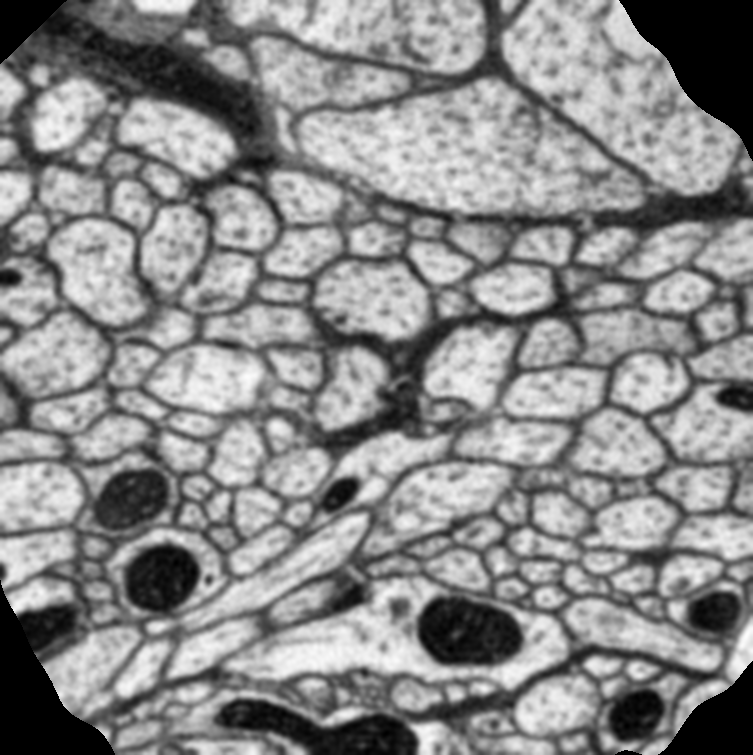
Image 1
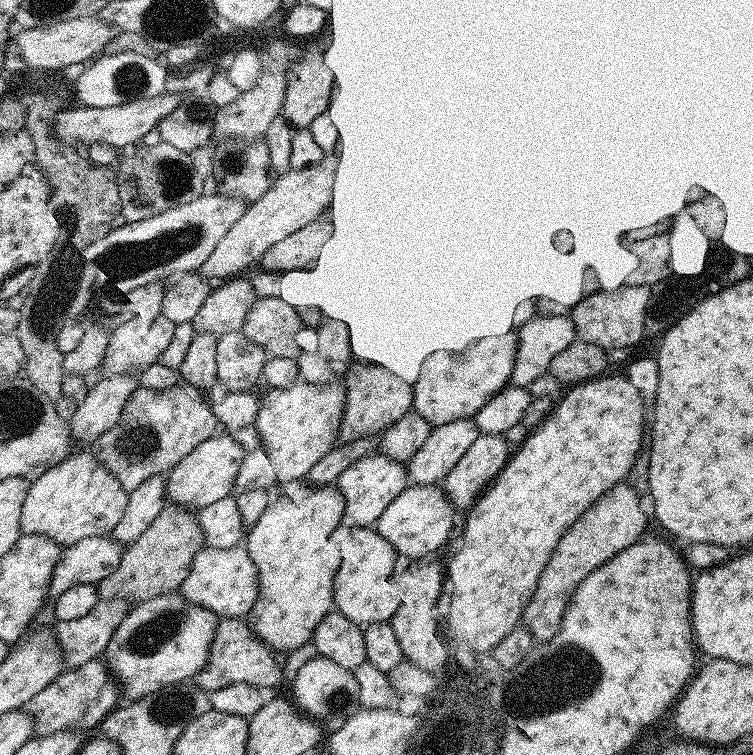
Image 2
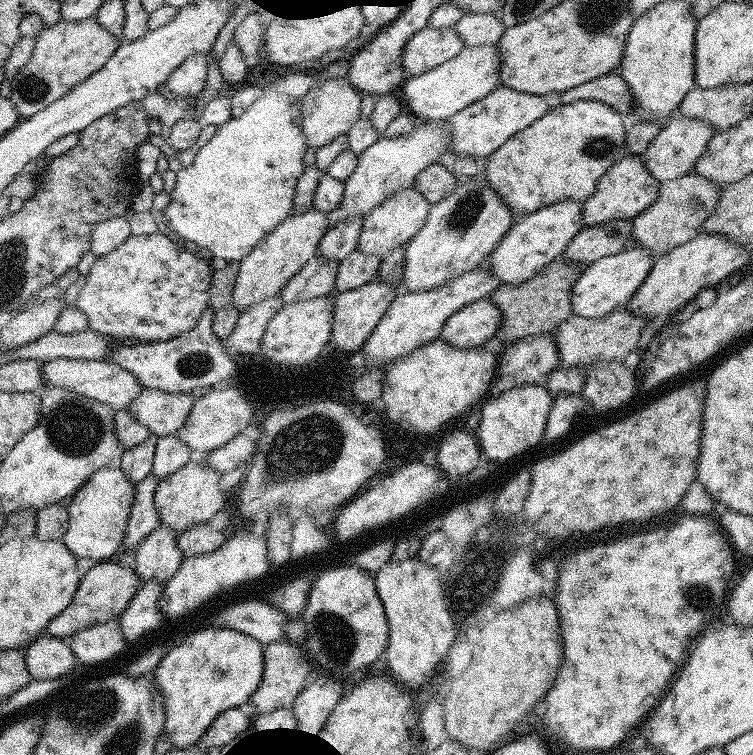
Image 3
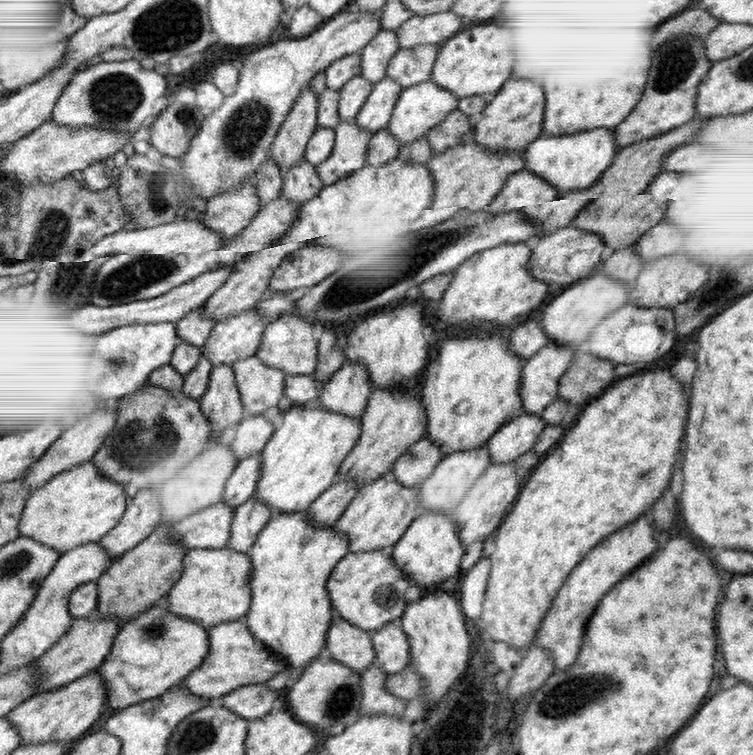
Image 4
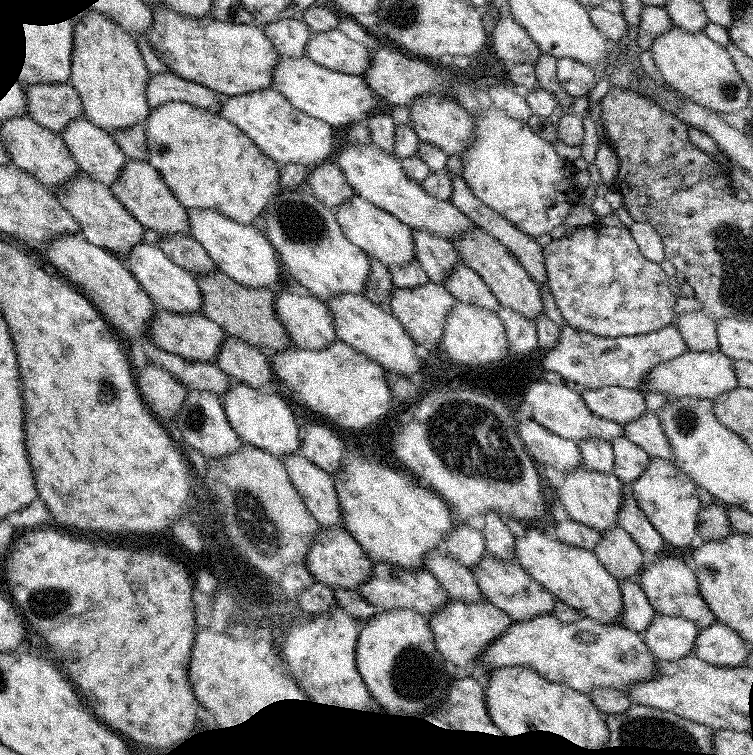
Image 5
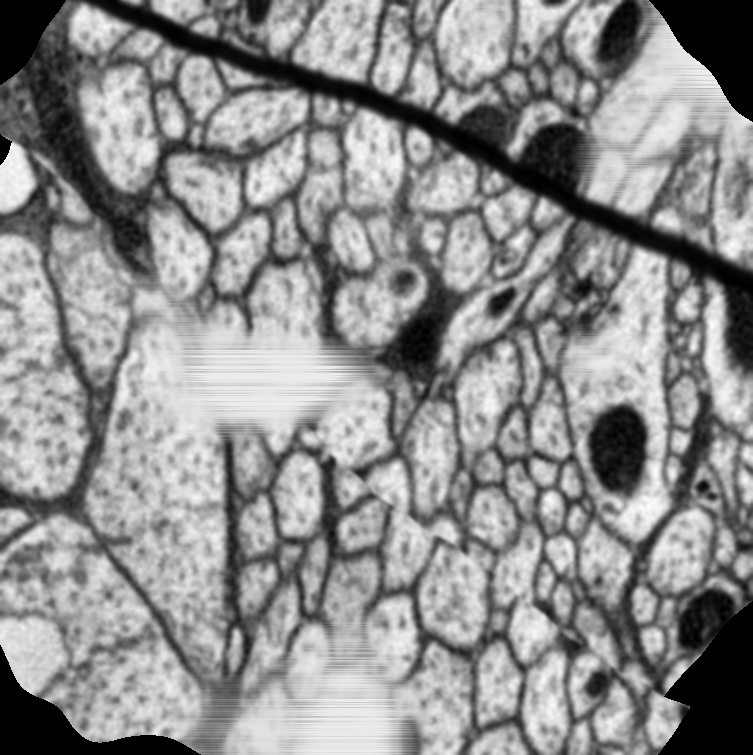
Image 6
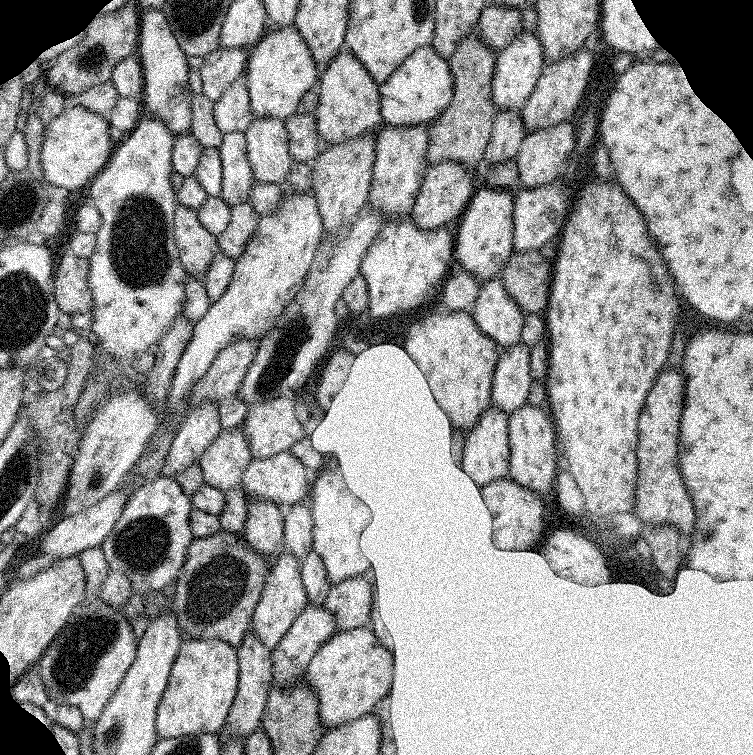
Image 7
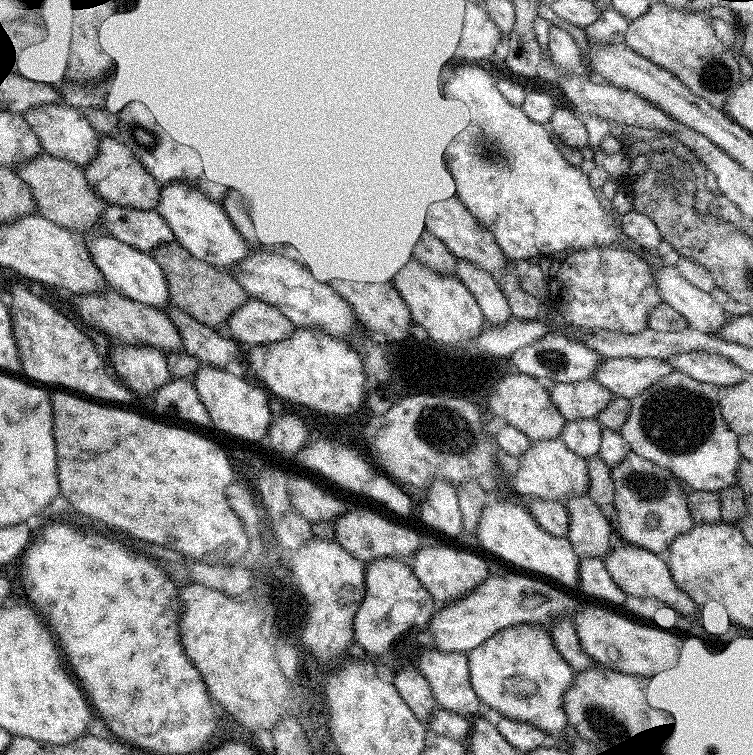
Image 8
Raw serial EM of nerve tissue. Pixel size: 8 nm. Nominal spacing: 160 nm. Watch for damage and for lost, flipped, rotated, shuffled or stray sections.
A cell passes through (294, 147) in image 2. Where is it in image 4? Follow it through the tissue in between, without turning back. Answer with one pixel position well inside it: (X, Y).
(301, 183)

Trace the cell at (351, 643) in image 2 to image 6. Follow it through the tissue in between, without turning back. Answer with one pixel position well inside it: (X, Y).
(198, 85)

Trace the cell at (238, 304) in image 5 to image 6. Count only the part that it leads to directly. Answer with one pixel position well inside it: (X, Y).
(352, 585)

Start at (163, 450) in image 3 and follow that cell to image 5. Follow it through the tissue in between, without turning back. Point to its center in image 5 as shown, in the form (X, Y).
(597, 455)

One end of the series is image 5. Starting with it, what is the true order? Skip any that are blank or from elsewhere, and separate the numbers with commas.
5, 3, 8, 6, 1, 7, 4, 2

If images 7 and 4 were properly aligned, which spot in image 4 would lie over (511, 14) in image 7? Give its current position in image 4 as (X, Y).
(683, 166)

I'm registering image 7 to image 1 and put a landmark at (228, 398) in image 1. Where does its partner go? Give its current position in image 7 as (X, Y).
(332, 519)

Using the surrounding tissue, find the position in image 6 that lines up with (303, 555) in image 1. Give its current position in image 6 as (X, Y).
(549, 279)

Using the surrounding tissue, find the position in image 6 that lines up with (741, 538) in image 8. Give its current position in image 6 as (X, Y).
(511, 21)

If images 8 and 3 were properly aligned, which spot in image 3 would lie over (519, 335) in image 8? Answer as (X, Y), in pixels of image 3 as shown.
(237, 338)

